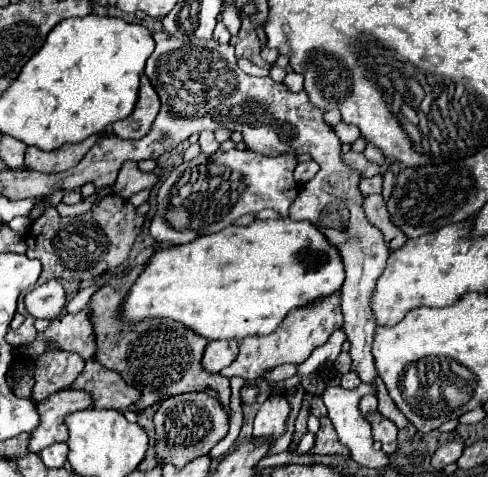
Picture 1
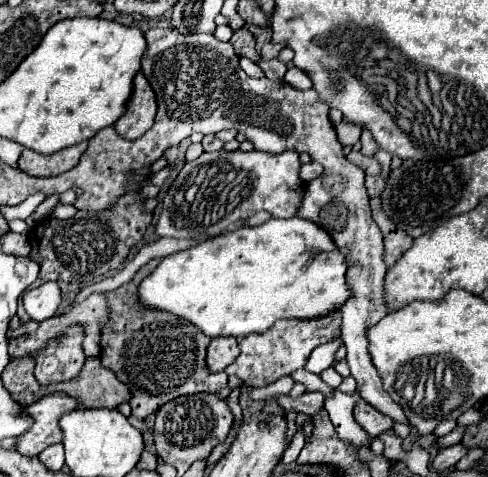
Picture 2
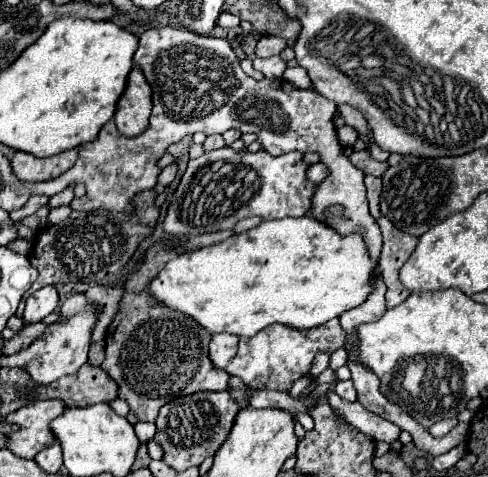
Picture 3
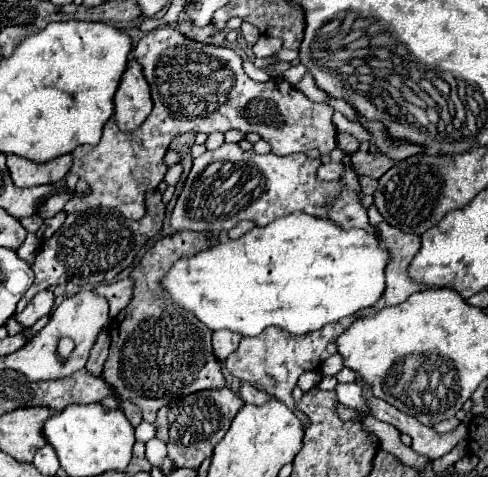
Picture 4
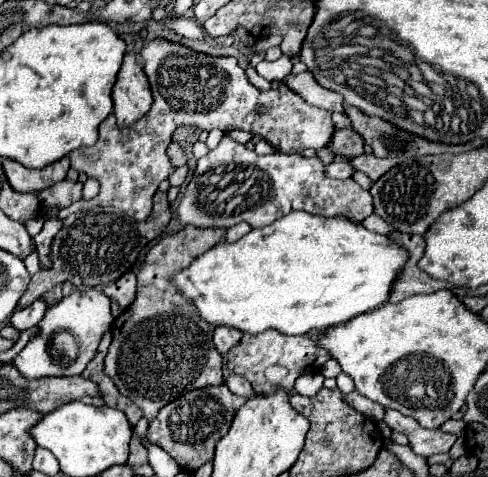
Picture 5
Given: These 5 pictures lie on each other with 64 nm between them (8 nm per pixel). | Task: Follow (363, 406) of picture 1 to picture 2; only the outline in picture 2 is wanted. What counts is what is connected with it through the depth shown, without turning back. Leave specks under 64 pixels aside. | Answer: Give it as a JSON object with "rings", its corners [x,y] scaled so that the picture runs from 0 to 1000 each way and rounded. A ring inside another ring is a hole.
{"rings":[[[734,839],[725,847],[725,881],[762,918],[770,918],[787,901],[803,901],[807,897],[807,881],[799,881],[795,872],[783,872],[758,847],[742,847],[742,839]]]}

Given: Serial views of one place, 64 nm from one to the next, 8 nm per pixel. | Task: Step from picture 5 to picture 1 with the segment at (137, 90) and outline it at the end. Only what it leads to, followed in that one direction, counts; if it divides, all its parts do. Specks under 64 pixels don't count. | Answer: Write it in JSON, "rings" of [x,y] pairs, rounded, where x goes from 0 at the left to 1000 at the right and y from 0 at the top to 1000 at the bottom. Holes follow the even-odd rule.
{"rings":[[[291,155],[279,226],[270,231],[270,239],[262,247],[230,260],[234,281],[246,285],[246,289],[291,289],[291,285],[299,285],[311,268],[311,256],[324,239],[324,226],[328,226],[324,197],[316,193],[307,168]]]}

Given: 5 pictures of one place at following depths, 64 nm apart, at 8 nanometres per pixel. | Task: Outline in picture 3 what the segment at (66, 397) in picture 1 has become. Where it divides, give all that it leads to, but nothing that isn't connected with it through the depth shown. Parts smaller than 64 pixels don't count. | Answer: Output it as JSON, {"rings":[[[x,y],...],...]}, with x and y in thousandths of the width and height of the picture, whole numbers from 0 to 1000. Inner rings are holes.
{"rings":[[[90,839],[57,847],[16,872],[16,889],[33,889],[33,906],[16,906],[12,939],[41,960],[70,960],[82,943],[102,931],[115,931],[115,918],[102,906],[102,885],[123,872],[135,851],[123,839]]]}

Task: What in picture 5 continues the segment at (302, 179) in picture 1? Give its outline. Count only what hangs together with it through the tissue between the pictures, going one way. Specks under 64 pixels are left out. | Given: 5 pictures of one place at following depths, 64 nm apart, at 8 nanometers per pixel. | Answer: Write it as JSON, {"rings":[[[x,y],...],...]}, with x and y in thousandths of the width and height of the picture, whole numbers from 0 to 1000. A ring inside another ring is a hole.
{"rings":[[[680,340],[668,348],[668,369],[676,373],[701,373],[701,377],[713,377],[725,369],[725,348],[717,340]]]}

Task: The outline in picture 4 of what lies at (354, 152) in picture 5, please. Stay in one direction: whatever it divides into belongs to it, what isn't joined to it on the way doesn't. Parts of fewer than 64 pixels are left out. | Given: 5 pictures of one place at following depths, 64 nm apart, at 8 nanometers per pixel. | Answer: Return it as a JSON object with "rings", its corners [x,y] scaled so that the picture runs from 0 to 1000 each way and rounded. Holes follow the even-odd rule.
{"rings":[[[697,277],[697,281],[689,285],[689,306],[693,306],[697,314],[705,314],[709,323],[725,323],[725,319],[738,310],[738,294],[725,289],[721,281]]]}

